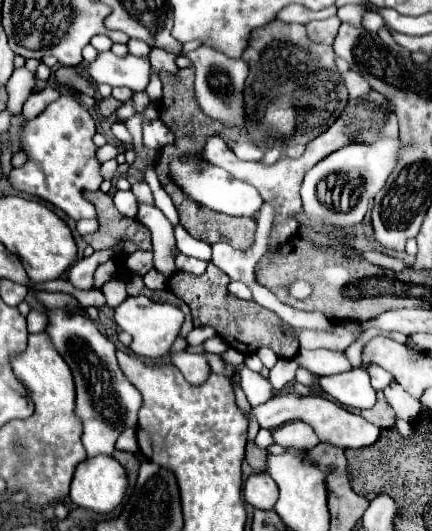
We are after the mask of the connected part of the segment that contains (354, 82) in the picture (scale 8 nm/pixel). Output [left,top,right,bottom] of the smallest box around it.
[342,70,370,98]

